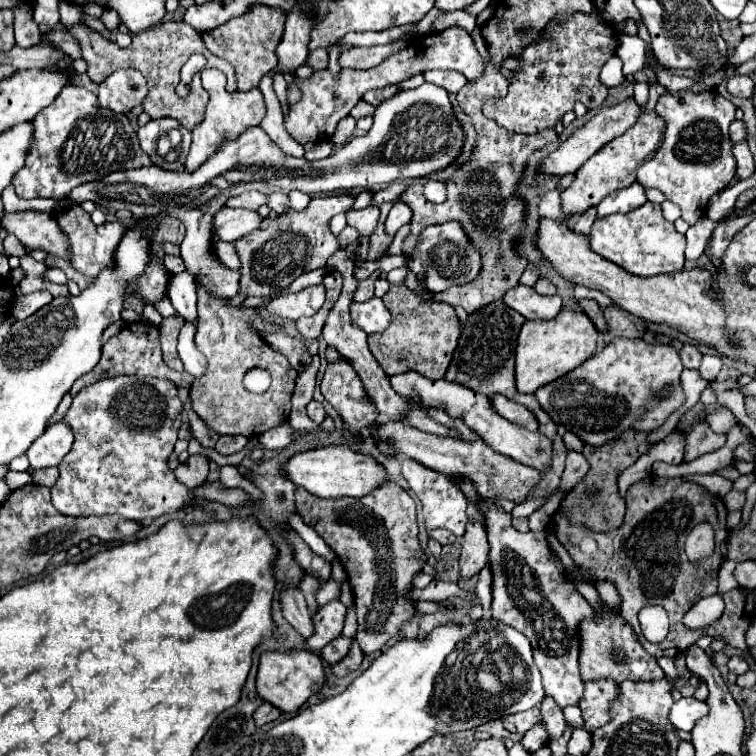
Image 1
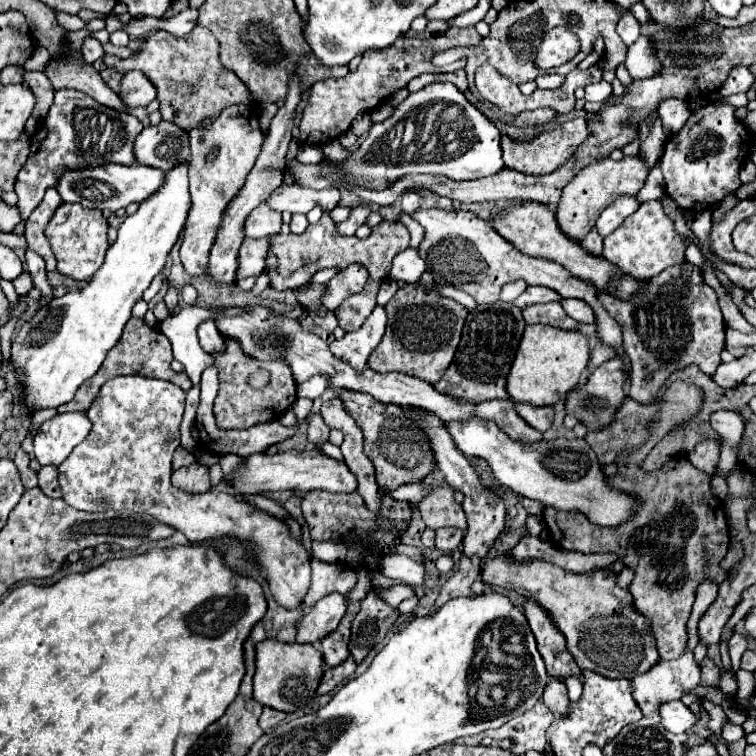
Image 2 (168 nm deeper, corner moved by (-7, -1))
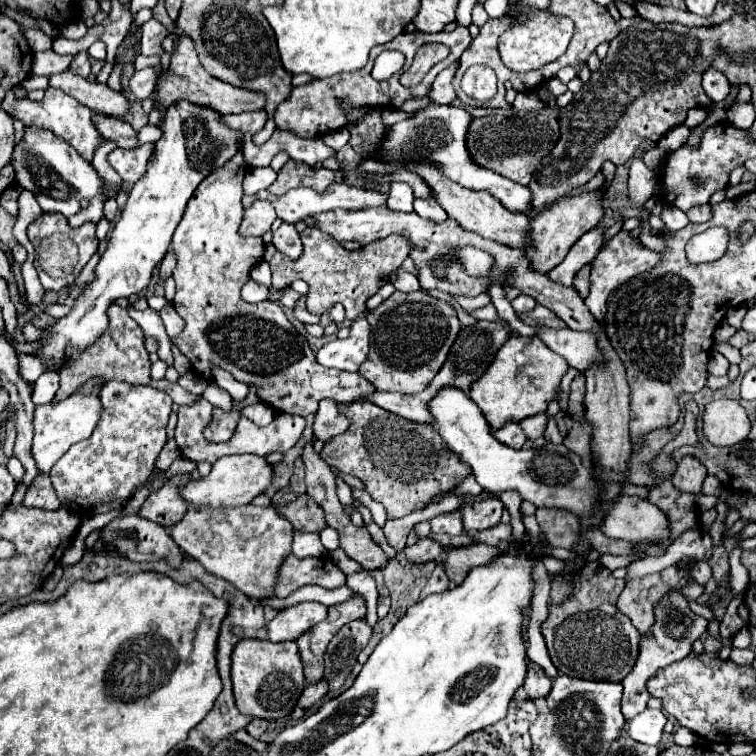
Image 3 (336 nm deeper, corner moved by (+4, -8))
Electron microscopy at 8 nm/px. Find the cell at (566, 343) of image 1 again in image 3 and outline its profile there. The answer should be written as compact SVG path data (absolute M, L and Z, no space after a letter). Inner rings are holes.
M510 337L496 353L484 375L470 385L468 397L484 411L492 431L500 429L508 421L522 421L526 417L544 413L552 401L568 363L556 355L538 337Z

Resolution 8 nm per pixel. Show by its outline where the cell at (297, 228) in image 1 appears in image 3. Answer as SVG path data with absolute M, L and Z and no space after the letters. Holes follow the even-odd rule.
M306 227L302 233L304 253L298 259L288 259L286 255L276 253L270 261L272 269L272 287L288 287L294 279L302 279L308 283L306 305L310 313L324 315L332 309L334 303L342 303L348 319L356 319L366 311L366 301L390 281L390 275L402 265L408 257L408 241L402 235L388 235L386 239L368 243L358 251L346 251L332 237L316 231L314 227Z

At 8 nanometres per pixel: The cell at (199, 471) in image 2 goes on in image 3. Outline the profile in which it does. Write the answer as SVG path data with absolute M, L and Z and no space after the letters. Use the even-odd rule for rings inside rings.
M176 475L176 477L168 479L158 493L152 493L142 503L138 515L148 521L154 521L162 527L172 527L174 523L178 523L184 517L186 507L184 507L184 503L180 503L180 495L176 495L176 487L180 487L180 483L188 481L188 479L190 479L190 475Z

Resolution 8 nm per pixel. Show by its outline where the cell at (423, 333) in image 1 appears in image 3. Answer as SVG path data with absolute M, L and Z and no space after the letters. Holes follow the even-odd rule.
M394 291L382 305L368 311L366 319L372 325L372 347L358 373L364 375L376 391L406 395L416 395L428 387L444 365L460 331L460 321L454 307L448 301L434 299L424 291Z

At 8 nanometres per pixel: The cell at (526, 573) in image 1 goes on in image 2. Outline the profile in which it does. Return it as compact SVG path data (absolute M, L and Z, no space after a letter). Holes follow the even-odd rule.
M525 600L523 612L525 618L529 620L531 632L537 638L537 648L545 660L549 676L559 680L577 676L583 682L585 678L581 674L581 668L577 666L575 658L567 650L567 640L563 632L553 624L551 614L547 614L547 610L543 610L543 606L539 606L535 600Z

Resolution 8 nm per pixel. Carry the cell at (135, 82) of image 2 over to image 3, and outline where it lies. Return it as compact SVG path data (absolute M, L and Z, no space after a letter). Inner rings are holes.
M152 67L142 69L142 71L136 71L136 73L132 75L132 79L130 79L130 89L132 89L132 93L136 95L138 101L142 101L142 99L146 99L146 97L152 95L152 91L156 89L158 75L160 75L160 71L158 71L158 69L152 69Z

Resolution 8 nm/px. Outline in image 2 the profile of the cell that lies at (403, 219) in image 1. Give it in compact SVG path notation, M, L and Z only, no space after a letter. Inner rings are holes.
M407 192L407 194L403 194L401 210L403 210L405 214L413 214L417 208L419 208L419 194L415 194L415 192Z

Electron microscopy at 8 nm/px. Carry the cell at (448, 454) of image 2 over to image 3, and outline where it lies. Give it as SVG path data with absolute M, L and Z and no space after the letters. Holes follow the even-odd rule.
M486 499L472 505L462 505L462 519L464 519L464 531L482 531L488 527L494 527L500 523L504 505L500 499Z

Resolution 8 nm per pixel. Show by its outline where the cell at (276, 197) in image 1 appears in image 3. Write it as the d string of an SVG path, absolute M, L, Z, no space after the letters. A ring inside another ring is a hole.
M282 223L274 231L272 243L280 253L288 255L290 259L296 259L302 253L302 241L300 241L300 235L292 223Z

